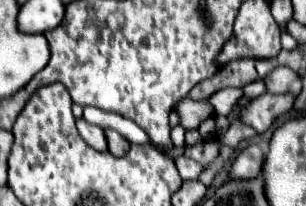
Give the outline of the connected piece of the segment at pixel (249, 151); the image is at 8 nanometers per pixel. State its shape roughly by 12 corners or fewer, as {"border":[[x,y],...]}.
{"border":[[250,144],[232,162],[228,180],[262,172],[262,148]]}

